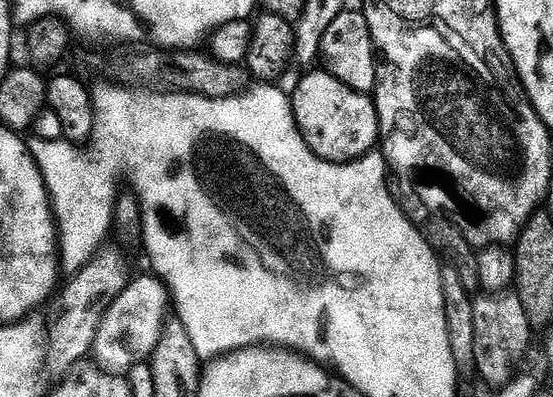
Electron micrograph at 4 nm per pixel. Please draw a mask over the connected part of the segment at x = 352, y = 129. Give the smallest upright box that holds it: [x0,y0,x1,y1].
[292,69,380,163]

